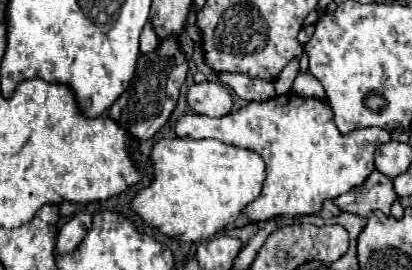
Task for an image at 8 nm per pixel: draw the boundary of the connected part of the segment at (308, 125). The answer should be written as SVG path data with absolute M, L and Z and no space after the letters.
M295 93L277 95L269 101L253 101L237 113L223 117L183 115L175 125L177 137L219 139L229 145L255 149L267 161L267 181L259 201L247 205L243 215L255 223L273 217L317 215L323 201L335 199L365 183L375 171L375 149L391 141L385 129L357 129L343 137L335 123L331 107L323 99L299 97Z

